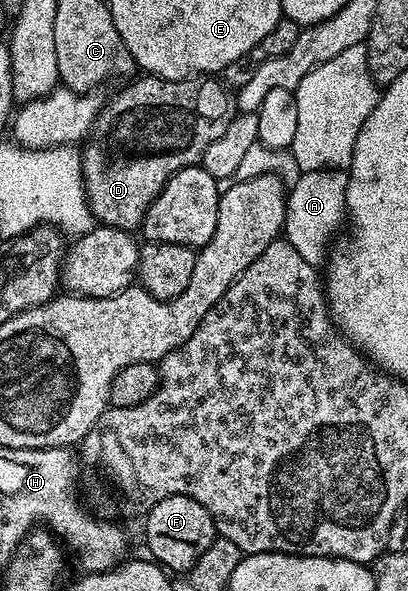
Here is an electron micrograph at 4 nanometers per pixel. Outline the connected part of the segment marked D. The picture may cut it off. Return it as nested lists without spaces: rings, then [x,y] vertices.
[[[191,76],[180,80],[138,77],[126,84],[131,86],[124,87],[111,102],[109,99],[103,105],[98,119],[94,121],[94,129],[80,150],[82,177],[86,179],[90,209],[94,211],[97,221],[103,226],[131,232],[141,227],[146,209],[152,200],[156,200],[164,184],[168,184],[176,172],[199,165],[204,148],[208,148],[212,140],[220,140],[220,136],[224,136],[236,113],[235,95],[217,77]]]

